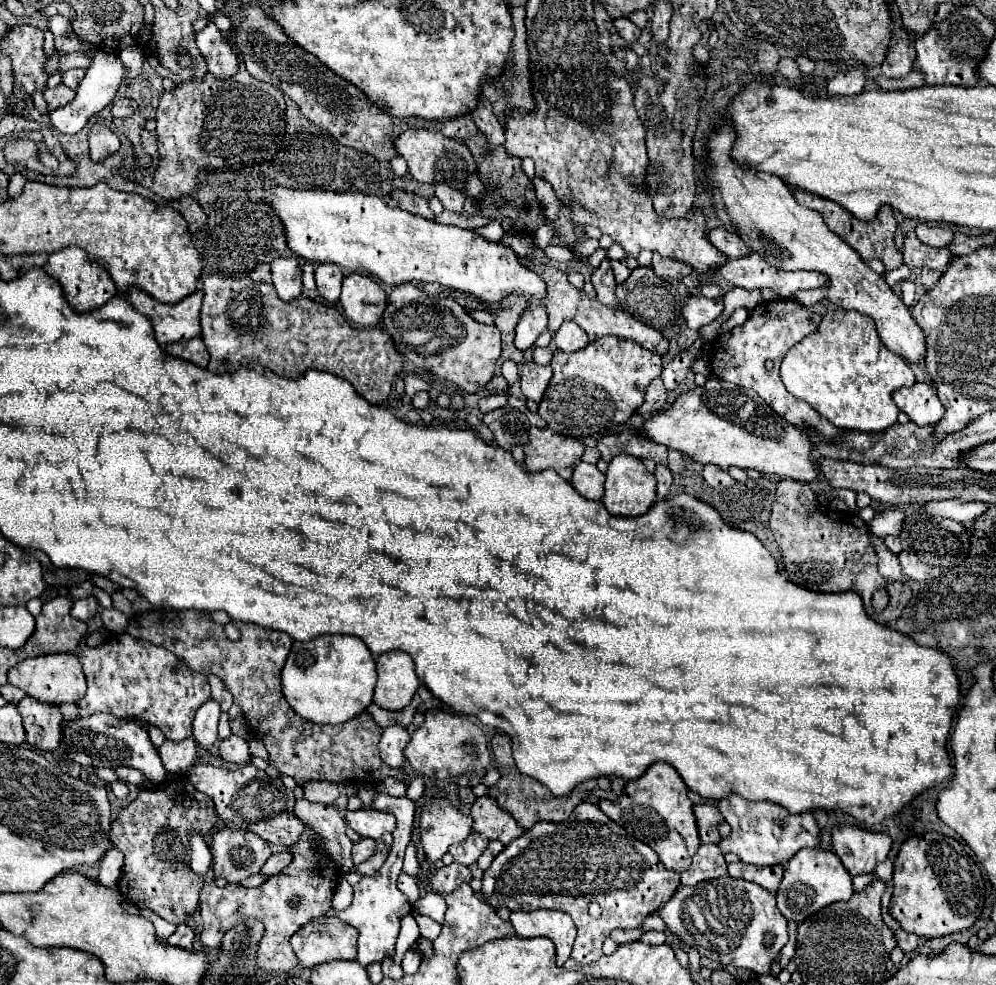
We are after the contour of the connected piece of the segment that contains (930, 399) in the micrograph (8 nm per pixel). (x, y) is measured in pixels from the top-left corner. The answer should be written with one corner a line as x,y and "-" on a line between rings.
925,382
895,390
893,400
899,410
905,412
917,426
935,426
943,418
943,406
937,398
937,392

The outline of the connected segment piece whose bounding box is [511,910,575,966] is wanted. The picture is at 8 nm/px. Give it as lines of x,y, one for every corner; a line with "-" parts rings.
537,910
537,912
511,912
511,924
515,934
521,938
551,938
557,948
557,966
563,966
571,954
575,942
573,920
559,910

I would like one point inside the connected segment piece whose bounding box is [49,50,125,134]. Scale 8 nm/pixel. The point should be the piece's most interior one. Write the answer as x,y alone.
101,80

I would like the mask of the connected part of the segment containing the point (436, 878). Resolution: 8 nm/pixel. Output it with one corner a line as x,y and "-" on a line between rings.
451,862
449,866
441,866
439,870
433,870
429,874
429,884
427,886
437,894
449,894
463,882
471,882
469,868

